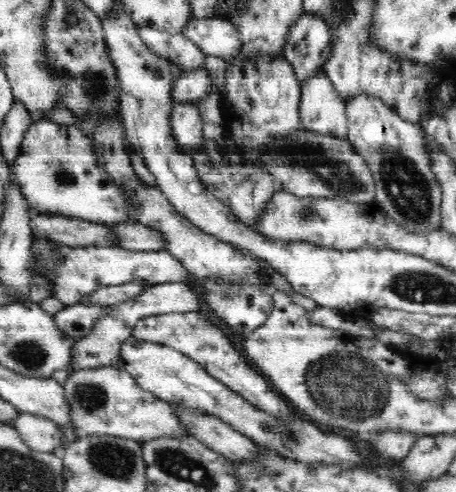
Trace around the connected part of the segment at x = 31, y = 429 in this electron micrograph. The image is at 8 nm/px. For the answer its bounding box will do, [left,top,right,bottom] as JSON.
[8,413,62,453]

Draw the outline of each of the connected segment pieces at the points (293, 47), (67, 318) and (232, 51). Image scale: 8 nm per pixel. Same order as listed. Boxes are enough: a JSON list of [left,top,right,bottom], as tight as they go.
[[285,12,335,86],[53,301,114,341],[183,18,242,58]]

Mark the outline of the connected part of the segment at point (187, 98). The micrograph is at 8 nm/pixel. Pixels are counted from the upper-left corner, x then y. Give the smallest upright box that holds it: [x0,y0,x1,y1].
[172,65,212,105]

